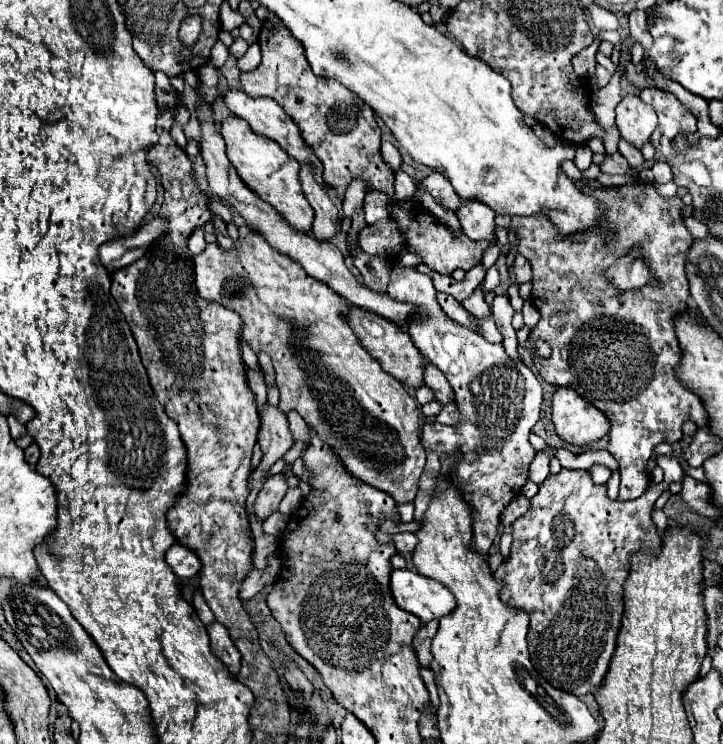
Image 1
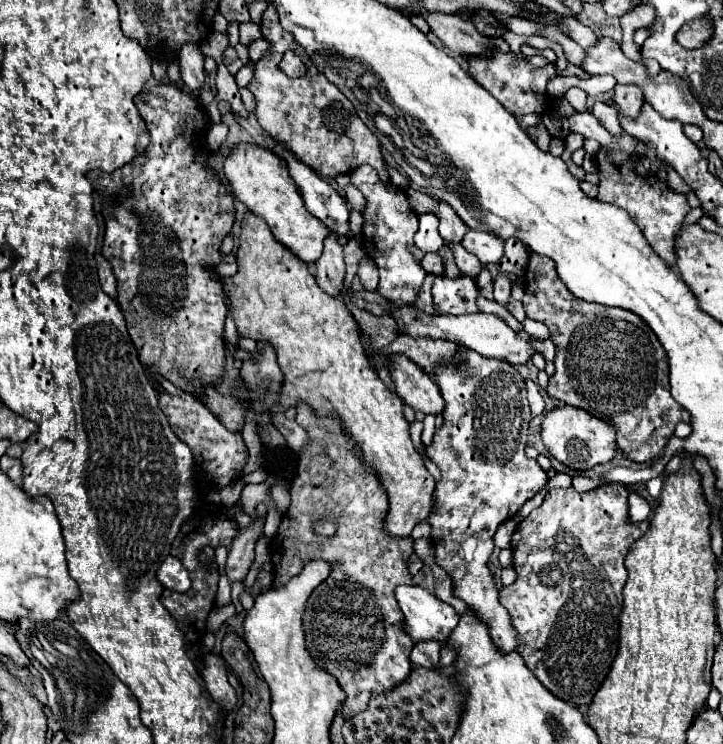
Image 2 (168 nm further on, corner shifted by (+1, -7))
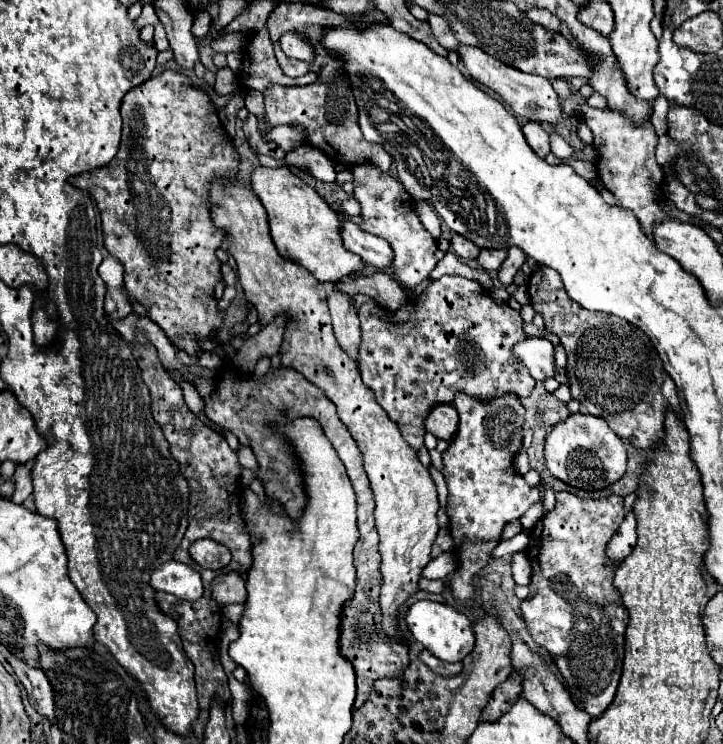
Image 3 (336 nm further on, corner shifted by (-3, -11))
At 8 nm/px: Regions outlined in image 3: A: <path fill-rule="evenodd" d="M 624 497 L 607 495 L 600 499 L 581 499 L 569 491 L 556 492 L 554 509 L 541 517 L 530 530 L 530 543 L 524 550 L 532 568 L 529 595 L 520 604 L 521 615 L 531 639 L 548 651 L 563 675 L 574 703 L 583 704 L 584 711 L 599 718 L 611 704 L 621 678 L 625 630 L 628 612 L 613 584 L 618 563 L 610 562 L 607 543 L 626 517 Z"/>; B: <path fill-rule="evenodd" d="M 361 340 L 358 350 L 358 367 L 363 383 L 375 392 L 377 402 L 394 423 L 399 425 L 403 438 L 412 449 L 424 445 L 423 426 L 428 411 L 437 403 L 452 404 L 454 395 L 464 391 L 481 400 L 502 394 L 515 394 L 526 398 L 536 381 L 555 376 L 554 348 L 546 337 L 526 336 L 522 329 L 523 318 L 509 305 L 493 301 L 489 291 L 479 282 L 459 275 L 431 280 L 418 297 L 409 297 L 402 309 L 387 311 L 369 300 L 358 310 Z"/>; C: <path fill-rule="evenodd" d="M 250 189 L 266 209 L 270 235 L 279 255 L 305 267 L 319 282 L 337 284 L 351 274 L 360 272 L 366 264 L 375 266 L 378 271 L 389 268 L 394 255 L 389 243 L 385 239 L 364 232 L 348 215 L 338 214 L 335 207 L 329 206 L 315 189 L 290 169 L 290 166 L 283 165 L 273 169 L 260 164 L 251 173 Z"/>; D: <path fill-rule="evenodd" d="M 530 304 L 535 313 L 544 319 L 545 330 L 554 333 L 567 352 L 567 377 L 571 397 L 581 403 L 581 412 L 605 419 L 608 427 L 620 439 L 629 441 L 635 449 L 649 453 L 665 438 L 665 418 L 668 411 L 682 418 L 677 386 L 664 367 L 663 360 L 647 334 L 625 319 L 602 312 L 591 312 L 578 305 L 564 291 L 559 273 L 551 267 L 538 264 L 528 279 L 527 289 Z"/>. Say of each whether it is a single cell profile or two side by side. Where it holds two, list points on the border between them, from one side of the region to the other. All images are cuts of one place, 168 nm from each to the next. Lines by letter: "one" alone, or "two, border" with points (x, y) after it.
A: one
B: two, border (526, 338), (515, 342), (510, 352), (536, 380)
C: two, border (338, 214), (340, 222), (339, 233), (342, 244), (366, 263)
D: one

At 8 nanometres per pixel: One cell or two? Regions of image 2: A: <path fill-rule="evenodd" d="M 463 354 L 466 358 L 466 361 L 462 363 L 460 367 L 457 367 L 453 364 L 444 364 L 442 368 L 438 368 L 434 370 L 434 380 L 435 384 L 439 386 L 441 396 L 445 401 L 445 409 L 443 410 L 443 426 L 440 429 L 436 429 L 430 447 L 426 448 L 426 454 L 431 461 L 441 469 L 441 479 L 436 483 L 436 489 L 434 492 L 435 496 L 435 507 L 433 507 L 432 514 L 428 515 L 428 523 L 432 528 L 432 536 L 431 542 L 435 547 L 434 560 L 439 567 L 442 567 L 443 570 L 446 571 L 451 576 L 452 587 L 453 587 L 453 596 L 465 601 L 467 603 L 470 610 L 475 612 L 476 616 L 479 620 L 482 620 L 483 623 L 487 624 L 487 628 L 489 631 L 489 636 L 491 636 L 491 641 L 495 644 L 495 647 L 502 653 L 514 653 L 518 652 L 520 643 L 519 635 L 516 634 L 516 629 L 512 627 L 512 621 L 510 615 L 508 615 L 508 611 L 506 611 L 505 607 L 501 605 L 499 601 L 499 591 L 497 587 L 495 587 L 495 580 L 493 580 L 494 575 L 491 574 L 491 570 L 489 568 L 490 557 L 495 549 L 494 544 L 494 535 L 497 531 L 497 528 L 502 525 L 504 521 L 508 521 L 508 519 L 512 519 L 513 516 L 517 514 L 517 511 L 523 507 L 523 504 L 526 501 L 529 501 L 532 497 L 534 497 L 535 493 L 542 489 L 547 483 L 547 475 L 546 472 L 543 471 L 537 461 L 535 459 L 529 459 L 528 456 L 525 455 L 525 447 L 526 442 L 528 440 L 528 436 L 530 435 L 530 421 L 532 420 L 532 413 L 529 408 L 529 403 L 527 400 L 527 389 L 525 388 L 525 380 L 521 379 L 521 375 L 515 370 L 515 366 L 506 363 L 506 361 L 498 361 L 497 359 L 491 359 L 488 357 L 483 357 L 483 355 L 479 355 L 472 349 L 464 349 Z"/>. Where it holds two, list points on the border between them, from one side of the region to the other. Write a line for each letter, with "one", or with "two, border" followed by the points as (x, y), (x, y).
A: one

